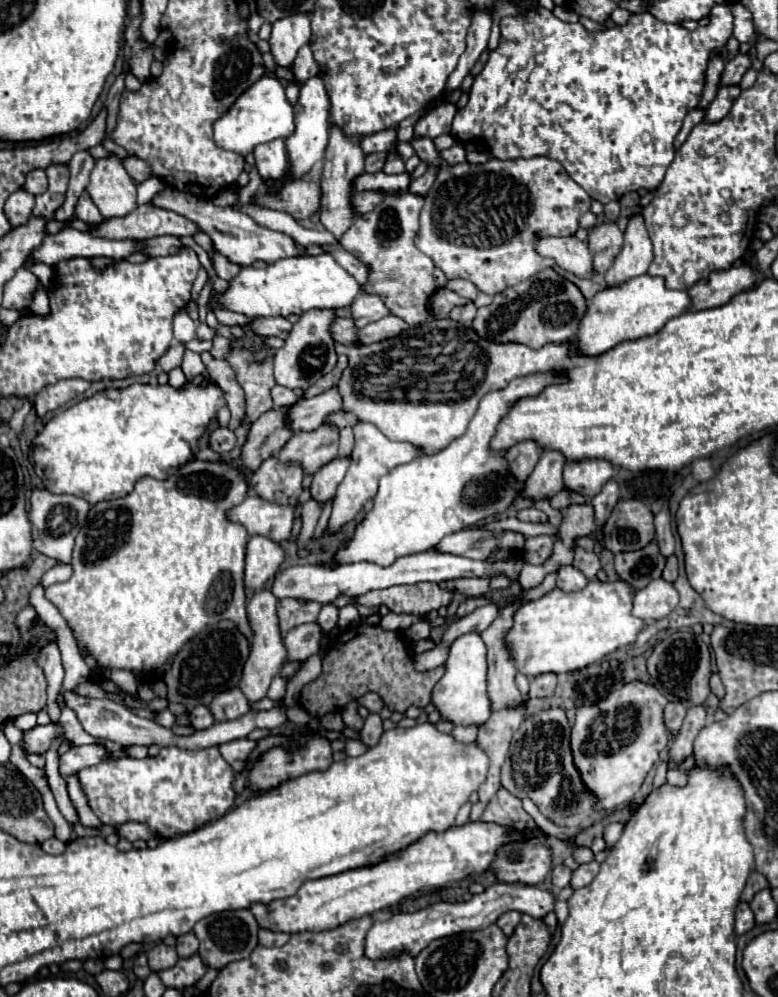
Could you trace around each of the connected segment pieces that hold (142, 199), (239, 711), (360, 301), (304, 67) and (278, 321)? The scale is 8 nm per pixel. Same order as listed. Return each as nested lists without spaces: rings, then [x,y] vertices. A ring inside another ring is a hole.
[[[159,177],[143,181],[139,187],[139,203],[151,203],[151,197],[163,189],[165,189],[165,183]]]
[[[241,689],[225,691],[223,695],[217,695],[211,701],[211,705],[209,705],[209,711],[215,717],[215,721],[233,721],[233,719],[239,719],[249,709],[251,709],[249,701],[241,693]]]
[[[359,293],[355,297],[355,303],[351,303],[351,317],[353,317],[355,327],[365,327],[373,321],[379,321],[379,319],[387,317],[387,315],[389,315],[389,311],[383,305],[381,297],[377,297],[377,295]]]
[[[305,45],[305,47],[299,49],[297,59],[295,59],[295,63],[293,63],[293,73],[295,73],[295,77],[297,77],[301,83],[307,81],[309,77],[315,77],[315,75],[319,73],[319,65],[315,63],[309,45]]]
[[[263,317],[263,319],[255,319],[253,325],[249,325],[247,329],[259,333],[259,335],[265,335],[265,337],[271,337],[271,335],[277,335],[281,339],[285,339],[291,331],[291,323],[283,317]]]

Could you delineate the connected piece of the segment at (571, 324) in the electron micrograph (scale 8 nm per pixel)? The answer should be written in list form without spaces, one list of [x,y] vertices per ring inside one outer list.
[[[545,269],[531,279],[497,293],[491,305],[479,307],[473,329],[495,343],[515,341],[531,349],[541,349],[547,343],[563,343],[571,339],[585,313],[587,301],[579,287],[561,277],[555,269]]]

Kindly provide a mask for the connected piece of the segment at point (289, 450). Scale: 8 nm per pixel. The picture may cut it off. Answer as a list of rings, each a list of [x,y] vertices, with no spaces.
[[[321,425],[311,433],[295,433],[279,451],[281,463],[299,463],[305,475],[313,475],[319,467],[337,457],[339,429],[333,425]]]

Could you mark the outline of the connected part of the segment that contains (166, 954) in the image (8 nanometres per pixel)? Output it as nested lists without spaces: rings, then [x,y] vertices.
[[[157,943],[149,953],[149,967],[153,971],[161,971],[161,969],[169,969],[177,963],[177,951],[175,947],[169,947],[165,943]]]

